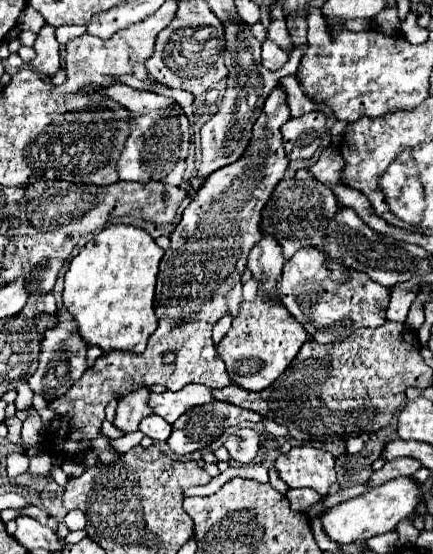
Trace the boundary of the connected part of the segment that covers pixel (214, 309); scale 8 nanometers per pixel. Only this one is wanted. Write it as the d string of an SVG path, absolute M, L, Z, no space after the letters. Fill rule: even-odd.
M277 87L277 89L273 89L273 93L267 97L267 101L263 105L263 111L253 127L253 139L249 141L243 157L239 161L215 171L211 177L207 177L207 181L199 189L197 197L183 211L181 223L171 233L171 247L165 251L165 255L161 259L159 275L157 275L157 289L155 289L155 315L157 315L159 325L157 325L155 333L149 337L145 353L141 353L141 355L103 353L95 361L95 365L91 365L83 373L83 377L79 381L75 381L75 385L63 397L57 397L55 401L47 401L47 407L51 411L55 411L55 415L59 417L59 425L57 425L55 433L47 433L45 441L43 441L47 453L51 453L51 455L55 453L57 457L65 457L65 459L71 459L71 457L77 457L83 453L95 453L97 463L109 465L121 457L121 453L117 453L111 447L111 439L101 437L103 433L99 433L101 423L105 421L105 407L111 399L121 399L127 393L137 391L139 387L153 387L153 385L163 385L169 391L179 391L187 383L201 383L201 385L207 385L211 389L231 385L225 363L217 355L215 345L211 341L211 329L227 313L225 295L235 283L241 281L241 275L243 275L245 263L247 263L247 253L261 237L261 229L259 229L261 211L263 211L265 203L269 201L275 185L283 179L283 173L289 165L289 159L287 159L285 149L283 149L283 137L279 131L281 125L287 123L287 119L291 119L291 115L289 115L289 107L285 103L285 93ZM167 353L175 353L173 363L163 363L163 357Z

